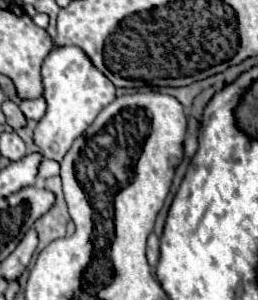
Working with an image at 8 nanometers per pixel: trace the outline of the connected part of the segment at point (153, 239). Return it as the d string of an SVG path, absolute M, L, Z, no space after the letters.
M154 233L148 237L148 249L146 249L146 257L148 257L150 267L152 267L152 269L156 269L158 259L160 259L160 241L158 241L158 237L156 237Z

